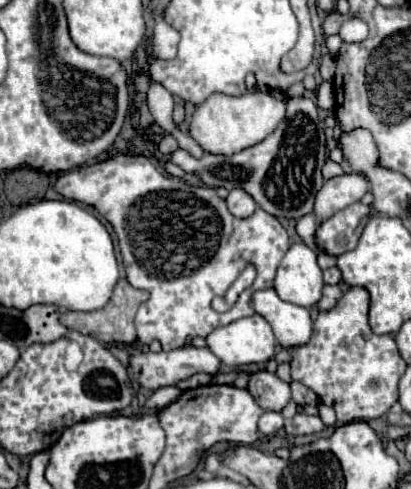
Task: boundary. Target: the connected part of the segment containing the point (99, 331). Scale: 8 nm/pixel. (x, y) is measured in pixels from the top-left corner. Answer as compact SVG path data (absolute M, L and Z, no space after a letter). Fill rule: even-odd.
M121 279L113 291L113 299L99 311L89 311L89 313L75 313L75 311L65 311L61 313L61 323L67 329L79 331L83 335L93 335L105 343L133 343L135 341L135 325L133 325L133 313L137 307L147 299L147 291L135 289L127 283L127 279ZM115 299L121 299L115 303Z

